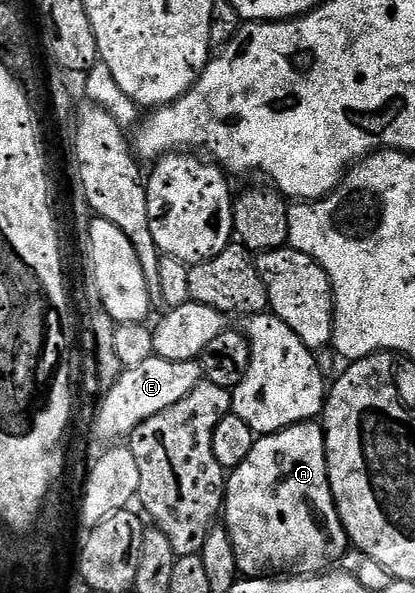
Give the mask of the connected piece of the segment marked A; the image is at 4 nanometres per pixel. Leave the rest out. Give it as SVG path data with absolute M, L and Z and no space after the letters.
M301 421L289 429L255 438L253 449L245 461L227 474L222 525L234 543L236 568L244 577L315 577L335 566L332 564L350 549L350 542L328 482L324 431L316 421Z

